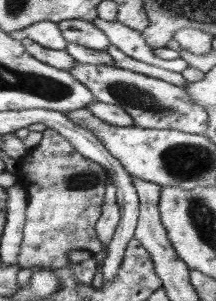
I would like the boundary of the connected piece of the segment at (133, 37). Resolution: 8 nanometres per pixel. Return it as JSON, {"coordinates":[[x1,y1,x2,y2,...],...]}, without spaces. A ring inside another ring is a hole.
{"coordinates":[[97,17,92,23,108,36,110,44,113,44,113,46,116,46,121,52,131,58,178,73,183,72,188,66,187,61,181,57,173,60,164,60,155,55,153,48,145,42,141,31,126,27,121,22,116,20,106,21]]}

